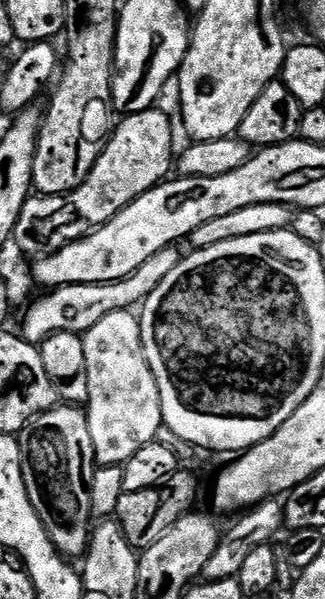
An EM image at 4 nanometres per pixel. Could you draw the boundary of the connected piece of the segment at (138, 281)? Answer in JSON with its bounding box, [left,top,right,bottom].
[23,245,182,345]

